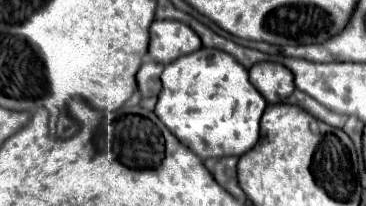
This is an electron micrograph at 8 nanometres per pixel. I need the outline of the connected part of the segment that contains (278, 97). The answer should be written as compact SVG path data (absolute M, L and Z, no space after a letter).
M270 61L256 63L254 67L250 67L250 81L268 105L284 103L296 89L292 71L280 63Z

